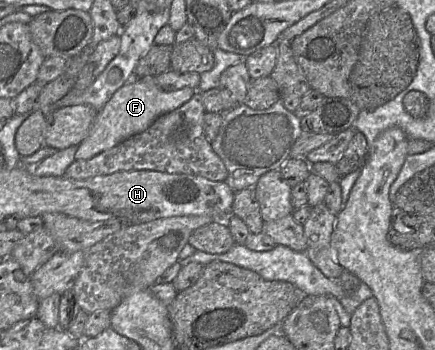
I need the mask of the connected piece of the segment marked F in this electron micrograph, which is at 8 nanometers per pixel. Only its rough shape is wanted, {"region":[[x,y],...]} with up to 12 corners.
{"region":[[132,79],[98,111],[75,160],[145,131],[196,89]]}

